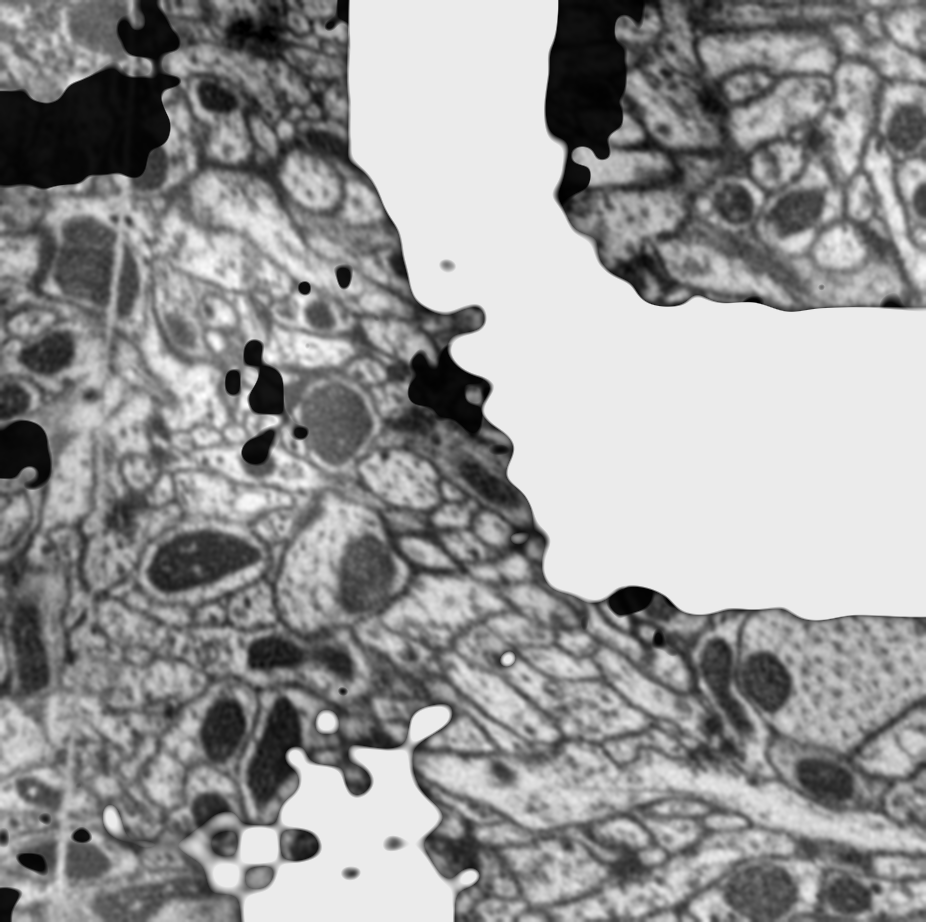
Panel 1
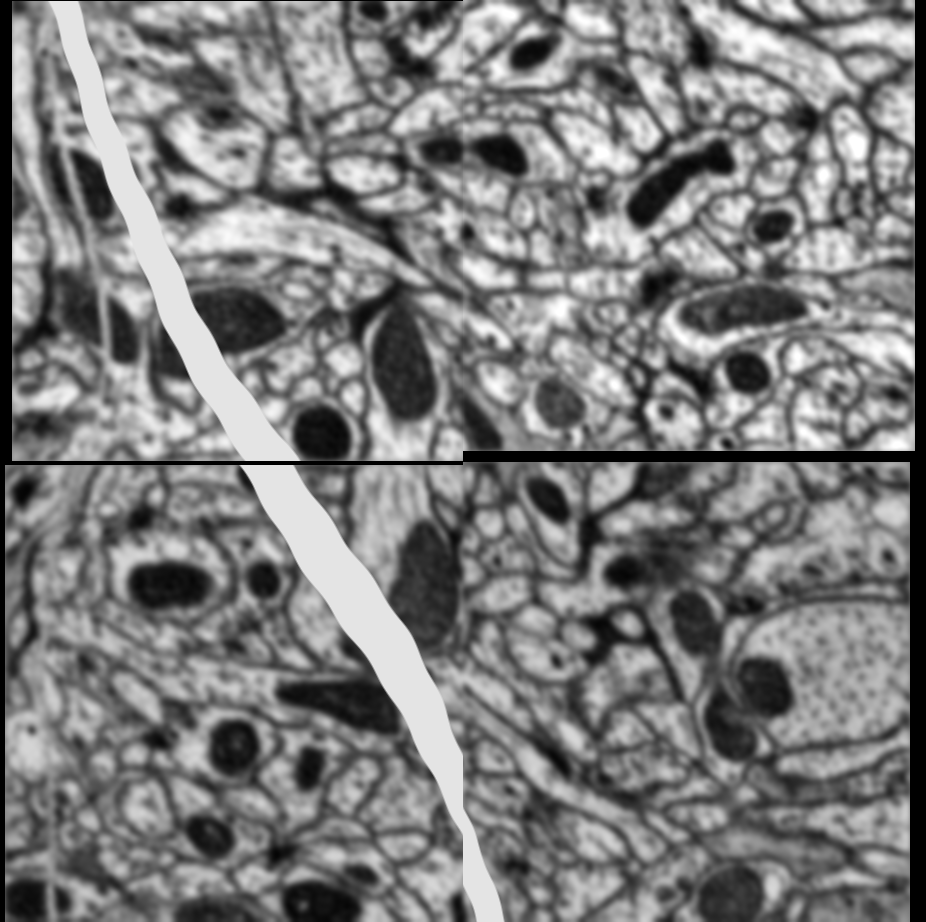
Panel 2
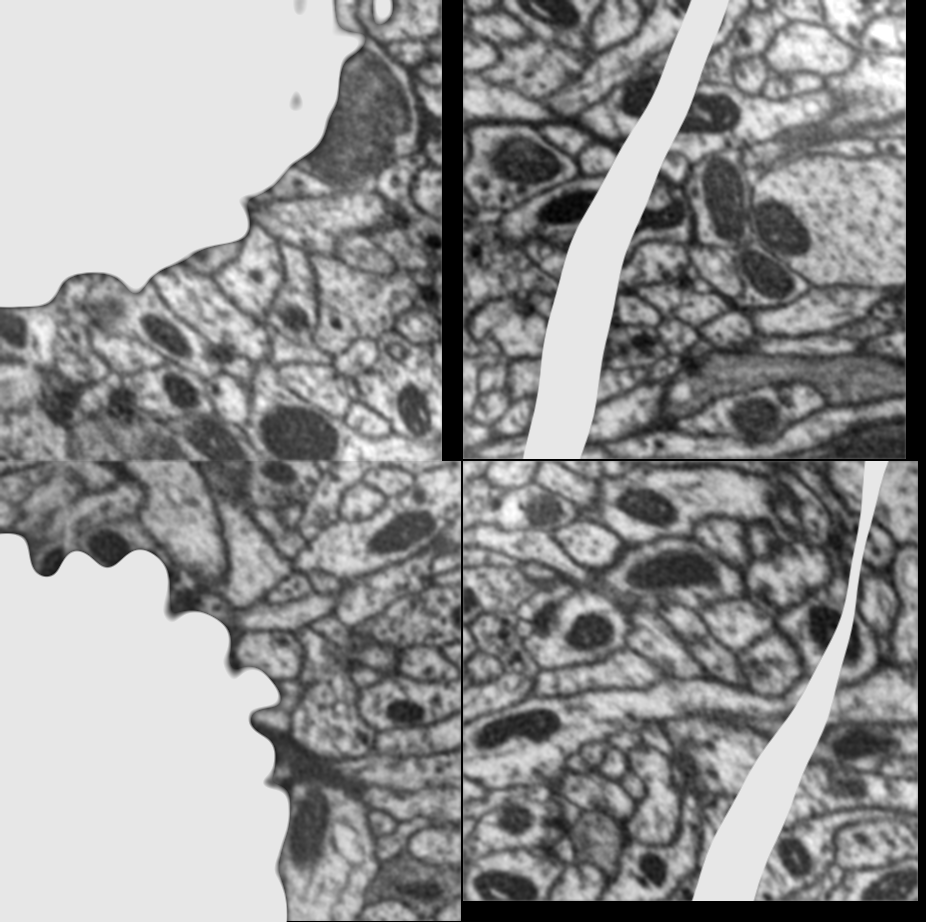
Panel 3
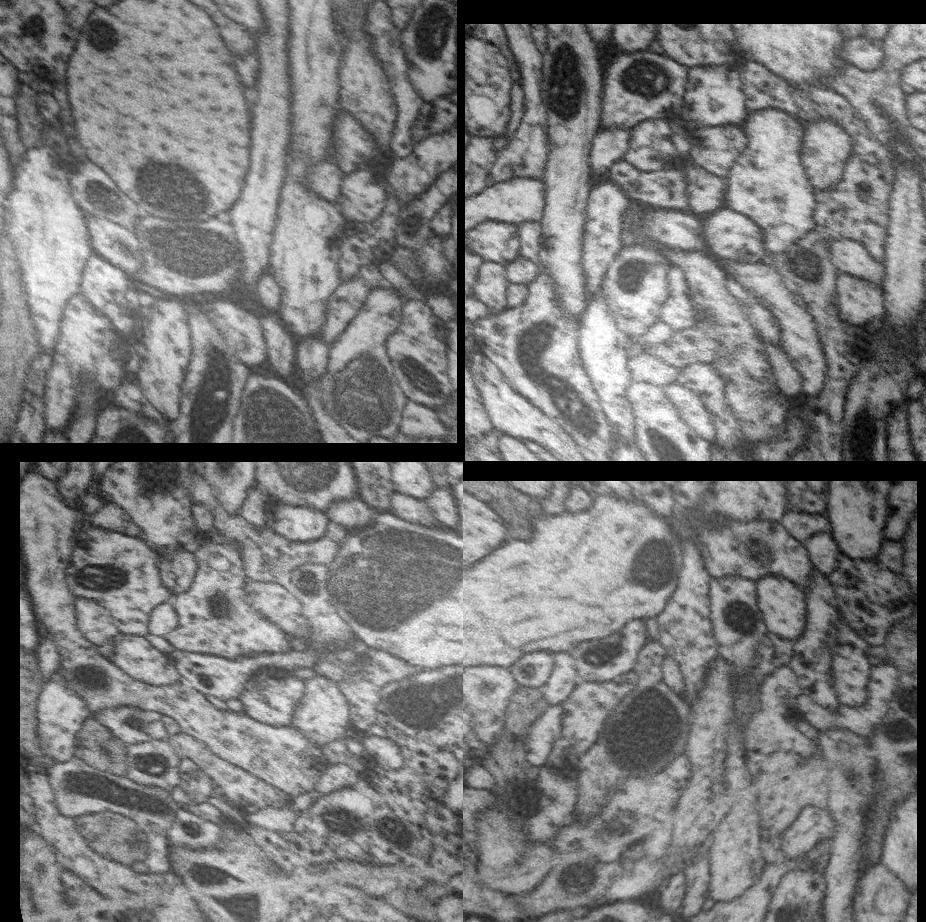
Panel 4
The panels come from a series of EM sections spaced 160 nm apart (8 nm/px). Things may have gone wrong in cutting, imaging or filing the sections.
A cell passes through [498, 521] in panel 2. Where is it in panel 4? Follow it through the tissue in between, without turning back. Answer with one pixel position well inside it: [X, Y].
[410, 476]

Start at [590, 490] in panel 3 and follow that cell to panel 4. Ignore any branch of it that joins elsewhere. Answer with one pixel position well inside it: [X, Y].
[849, 257]

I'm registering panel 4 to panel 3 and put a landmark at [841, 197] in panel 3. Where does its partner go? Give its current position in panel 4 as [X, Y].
[190, 116]

